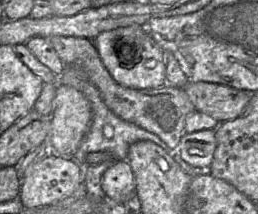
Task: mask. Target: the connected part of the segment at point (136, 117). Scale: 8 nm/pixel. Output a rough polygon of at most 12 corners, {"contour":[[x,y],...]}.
{"contour":[[48,39],[122,120],[176,149],[195,108],[183,88],[118,84],[93,41]]}

